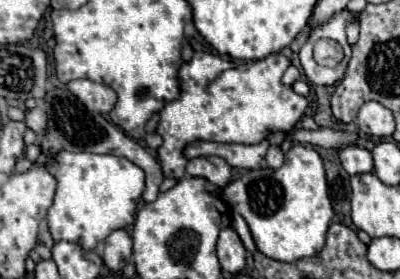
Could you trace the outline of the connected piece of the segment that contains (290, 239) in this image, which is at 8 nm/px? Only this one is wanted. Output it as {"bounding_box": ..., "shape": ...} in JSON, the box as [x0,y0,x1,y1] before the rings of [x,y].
{"bounding_box":[221,144,333,262],"shape":[[[293,144],[279,170],[249,170],[243,178],[233,180],[221,196],[245,218],[261,254],[279,262],[295,262],[323,250],[333,206],[327,192],[323,160],[313,146]]]}

